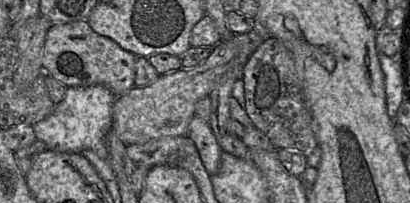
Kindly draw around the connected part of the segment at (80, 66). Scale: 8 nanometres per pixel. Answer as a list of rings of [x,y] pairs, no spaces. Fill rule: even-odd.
[[[81,20],[50,26],[43,47],[42,64],[46,74],[67,87],[100,84],[118,97],[135,86],[136,57],[111,38],[96,33],[87,20]]]

